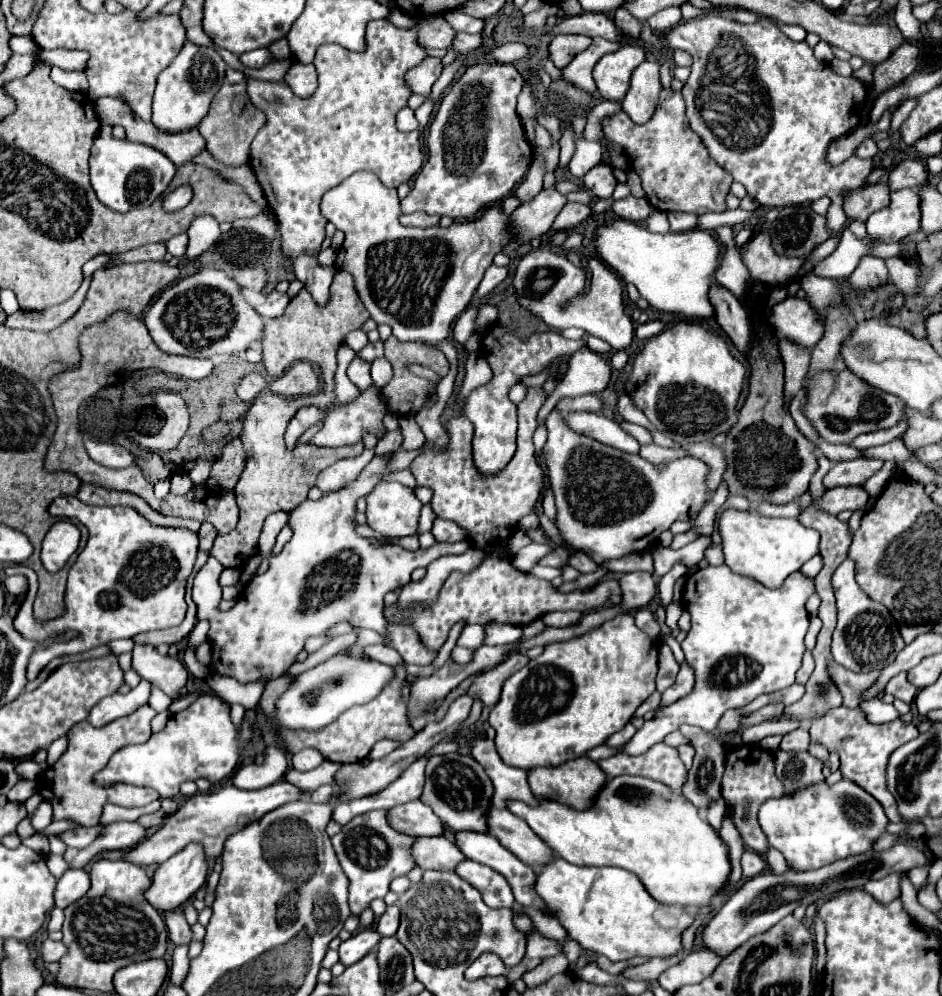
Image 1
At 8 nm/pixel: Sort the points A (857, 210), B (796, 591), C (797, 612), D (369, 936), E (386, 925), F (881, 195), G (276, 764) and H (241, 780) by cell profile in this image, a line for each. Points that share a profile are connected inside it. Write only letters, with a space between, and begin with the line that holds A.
A F
B C
D
E
G H

